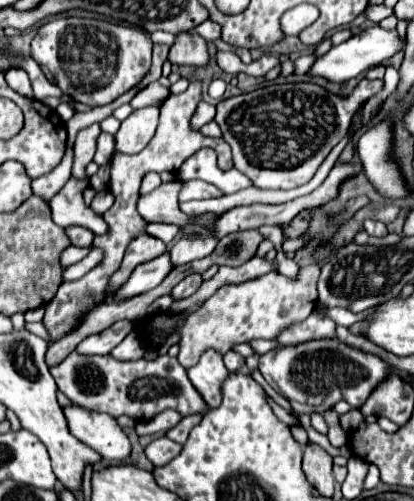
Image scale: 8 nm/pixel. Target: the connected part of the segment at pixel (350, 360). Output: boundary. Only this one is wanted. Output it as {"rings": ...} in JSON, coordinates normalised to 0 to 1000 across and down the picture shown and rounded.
{"rings":[[[775,677],[746,681],[737,689],[713,693],[674,693],[659,697],[626,717],[626,741],[640,760],[684,788],[717,824],[751,824],[804,812],[814,800],[833,796],[848,812],[867,816],[891,784],[930,756],[940,745],[940,725],[915,713],[853,697],[819,677]]]}

